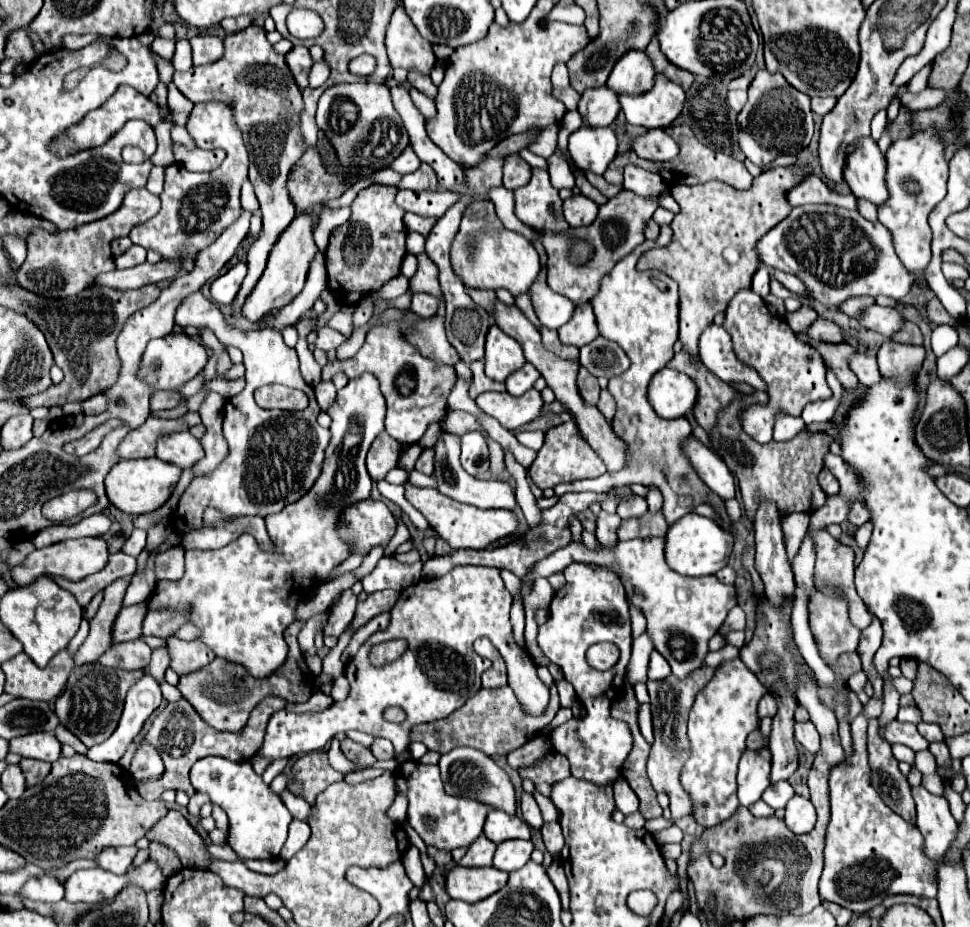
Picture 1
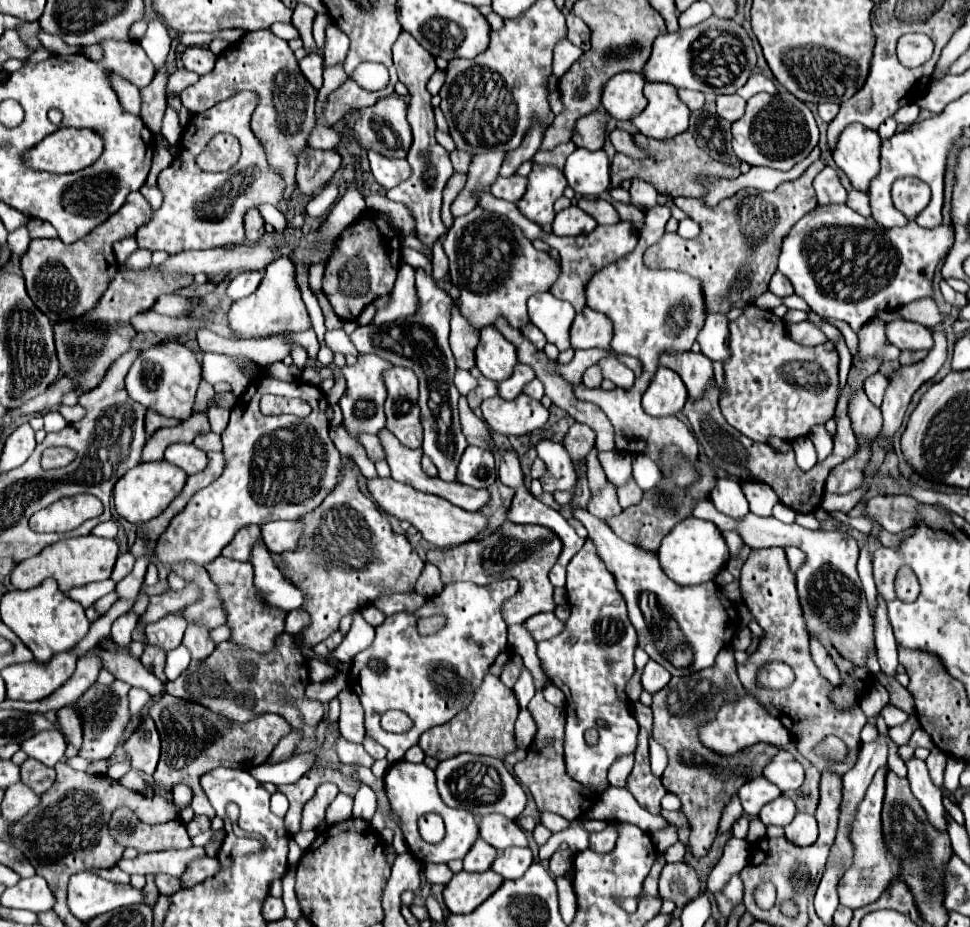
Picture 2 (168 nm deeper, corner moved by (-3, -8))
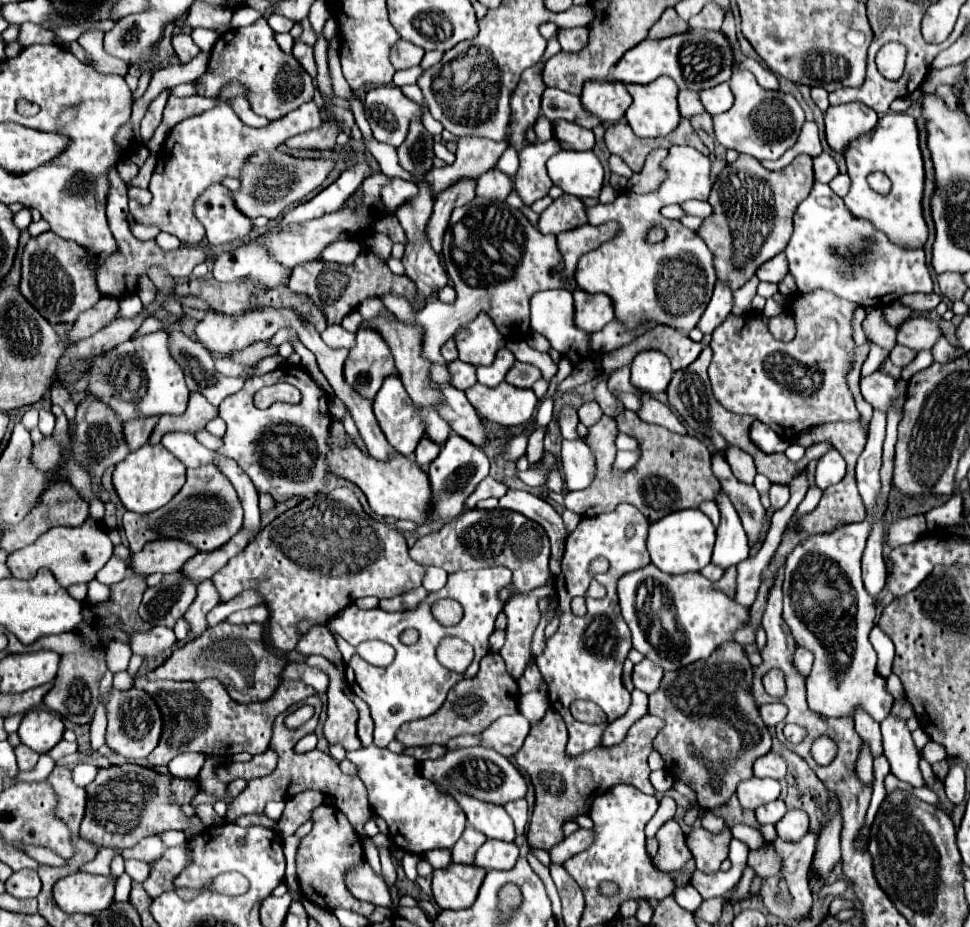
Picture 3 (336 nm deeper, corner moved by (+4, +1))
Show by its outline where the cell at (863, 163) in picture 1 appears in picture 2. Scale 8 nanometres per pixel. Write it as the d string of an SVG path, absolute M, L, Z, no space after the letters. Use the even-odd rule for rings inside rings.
M849 126L843 130L833 160L847 174L851 186L859 192L869 192L869 182L879 174L881 138L865 126Z

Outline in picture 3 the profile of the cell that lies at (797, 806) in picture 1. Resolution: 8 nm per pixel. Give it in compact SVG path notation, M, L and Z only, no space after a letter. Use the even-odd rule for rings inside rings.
M788 811L778 823L776 823L778 837L782 841L800 841L808 833L808 815L804 811Z

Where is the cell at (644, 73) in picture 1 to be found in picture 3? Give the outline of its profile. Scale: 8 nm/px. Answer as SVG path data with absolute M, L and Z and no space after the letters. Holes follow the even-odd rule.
M596 81L584 85L580 101L590 115L600 119L600 123L616 123L624 117L632 97L620 83Z

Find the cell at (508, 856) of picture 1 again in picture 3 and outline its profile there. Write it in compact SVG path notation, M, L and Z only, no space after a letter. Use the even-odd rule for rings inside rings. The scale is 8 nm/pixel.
M488 839L478 851L474 865L490 869L512 869L518 859L518 847L514 843L504 843L498 839Z

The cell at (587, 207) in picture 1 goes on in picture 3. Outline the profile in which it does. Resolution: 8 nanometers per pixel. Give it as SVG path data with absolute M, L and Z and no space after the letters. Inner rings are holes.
M562 195L556 201L552 201L552 205L548 209L544 209L540 213L540 221L538 221L538 229L540 233L564 233L570 229L576 229L580 225L588 223L586 217L586 207L578 197L568 197Z

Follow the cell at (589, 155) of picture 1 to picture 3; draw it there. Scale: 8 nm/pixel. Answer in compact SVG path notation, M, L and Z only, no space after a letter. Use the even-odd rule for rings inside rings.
M560 151L548 159L546 167L552 183L564 193L580 199L598 199L604 169L592 151Z

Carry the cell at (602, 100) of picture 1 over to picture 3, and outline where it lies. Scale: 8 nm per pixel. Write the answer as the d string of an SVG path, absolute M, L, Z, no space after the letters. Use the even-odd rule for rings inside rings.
M556 121L554 137L560 141L564 149L570 151L590 151L594 147L594 133L570 121Z

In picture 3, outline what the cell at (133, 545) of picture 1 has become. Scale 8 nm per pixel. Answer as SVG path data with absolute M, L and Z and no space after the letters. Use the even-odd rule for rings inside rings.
M112 557L96 575L96 579L104 585L112 585L112 583L118 583L126 577L126 563L118 557Z

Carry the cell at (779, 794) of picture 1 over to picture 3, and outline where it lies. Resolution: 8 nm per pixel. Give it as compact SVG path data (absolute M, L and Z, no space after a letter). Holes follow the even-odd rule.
M778 799L778 801L772 801L772 803L766 803L766 805L758 807L758 809L756 809L756 819L758 819L760 825L766 825L766 823L776 825L776 823L786 815L786 811L788 811L788 809L786 809L784 801Z

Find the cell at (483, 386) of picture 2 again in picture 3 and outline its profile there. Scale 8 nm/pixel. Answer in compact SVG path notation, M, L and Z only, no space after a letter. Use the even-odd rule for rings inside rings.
M452 361L448 363L448 373L450 373L450 385L454 385L460 391L466 391L476 383L476 367L464 361Z

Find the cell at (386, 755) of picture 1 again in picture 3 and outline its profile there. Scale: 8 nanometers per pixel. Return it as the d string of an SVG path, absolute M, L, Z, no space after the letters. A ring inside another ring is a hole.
M346 689L346 693L348 693L348 697L354 701L354 705L356 705L358 711L360 711L360 719L358 719L358 737L360 737L362 745L368 747L368 745L372 745L372 731L374 731L374 721L372 721L372 717L370 717L370 709L368 709L368 705L366 705L360 697L356 697L352 691Z

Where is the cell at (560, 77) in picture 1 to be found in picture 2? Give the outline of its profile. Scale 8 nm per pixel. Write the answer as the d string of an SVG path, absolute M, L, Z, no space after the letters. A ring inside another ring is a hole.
M569 40L567 42L559 42L559 46L555 46L555 58L553 58L553 74L557 78L561 78L567 68L571 68L571 64L583 54L581 48L573 46Z

